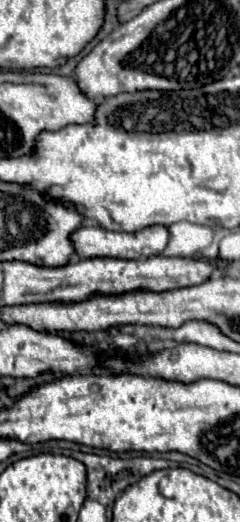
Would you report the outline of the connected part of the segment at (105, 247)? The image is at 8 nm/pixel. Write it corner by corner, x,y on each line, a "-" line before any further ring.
84,219
82,228
72,234
72,244
82,258
111,257
126,258
126,260
148,258
148,256
162,254
164,248
168,246
168,240
170,240
170,230
166,226
150,226
132,234
126,234
126,232
104,230
100,228
97,221
92,219

